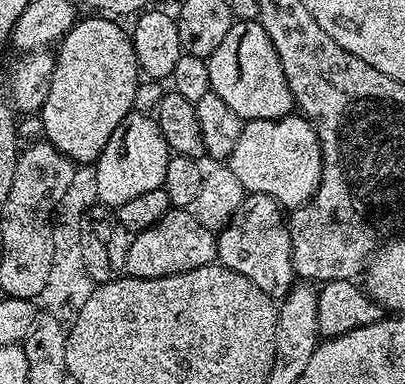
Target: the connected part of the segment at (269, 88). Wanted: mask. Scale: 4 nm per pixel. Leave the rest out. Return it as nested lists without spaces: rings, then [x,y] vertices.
[[[253,18],[235,21],[228,29],[228,37],[216,45],[216,49],[208,56],[208,77],[210,90],[217,93],[243,121],[252,119],[283,119],[295,110],[294,94],[284,77],[284,65],[280,65],[280,57],[268,37],[262,24]]]

